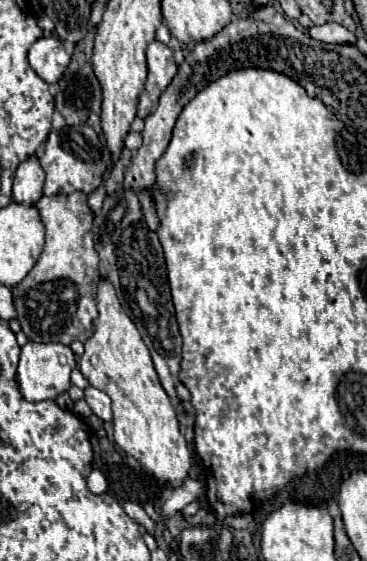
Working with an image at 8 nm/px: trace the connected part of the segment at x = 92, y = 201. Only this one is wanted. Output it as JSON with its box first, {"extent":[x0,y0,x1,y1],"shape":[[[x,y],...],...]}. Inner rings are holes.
{"extent":[89,183,107,213],"shape":[[[101,183],[101,187],[97,187],[97,191],[93,191],[93,193],[89,195],[89,207],[93,209],[93,213],[101,211],[101,205],[103,205],[105,197],[107,197],[107,191],[105,191],[105,183]]]}

